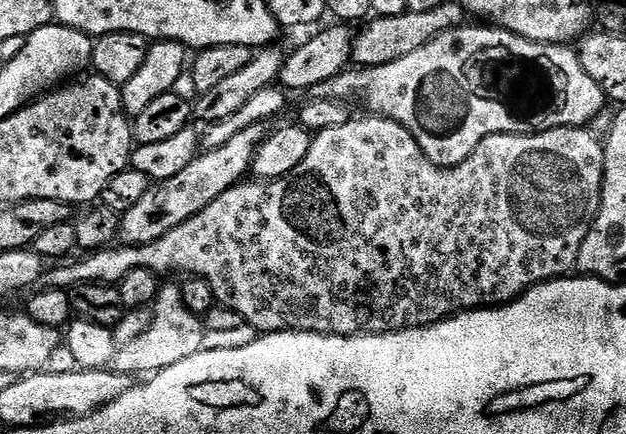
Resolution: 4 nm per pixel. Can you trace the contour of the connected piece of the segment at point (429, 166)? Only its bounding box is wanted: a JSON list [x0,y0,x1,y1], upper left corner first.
[49,117,606,335]

